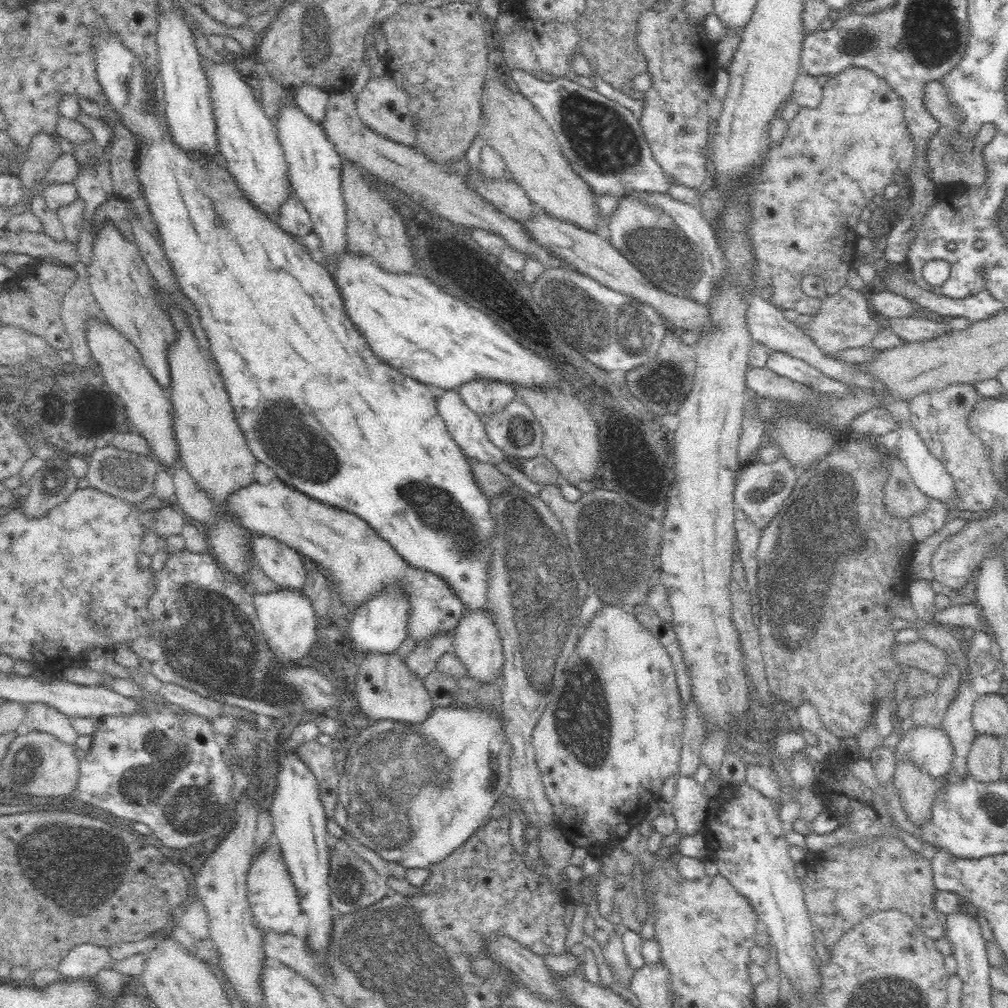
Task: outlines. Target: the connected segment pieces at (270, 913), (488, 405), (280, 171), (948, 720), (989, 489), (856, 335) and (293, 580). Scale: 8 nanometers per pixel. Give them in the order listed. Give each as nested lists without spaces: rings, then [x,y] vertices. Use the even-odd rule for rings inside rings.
[[[269,846],[260,856],[254,858],[247,874],[247,896],[256,926],[261,932],[288,933],[295,919],[302,915],[298,893],[284,863],[282,853]]]
[[[498,381],[468,382],[458,388],[462,401],[481,419],[490,413],[500,413],[506,409],[516,396],[514,388]]]
[[[201,58],[201,64],[210,81],[220,158],[251,206],[275,220],[282,208],[282,202],[290,198],[293,190],[288,179],[288,163],[275,125],[265,116],[259,96],[252,91],[244,81],[244,76],[230,61],[209,62]]]
[[[976,630],[974,632],[974,637],[968,652],[966,652],[966,657],[968,657],[968,670],[961,674],[958,694],[956,694],[954,702],[948,706],[948,710],[946,710],[943,718],[942,729],[947,738],[950,739],[953,748],[951,769],[946,774],[947,782],[962,780],[966,774],[969,774],[966,768],[966,756],[968,756],[968,752],[972,748],[977,733],[971,715],[974,703],[978,697],[998,693],[1000,684],[1004,680],[999,644],[994,638],[988,636],[986,630]]]
[[[952,384],[944,390],[922,392],[911,401],[910,421],[926,447],[952,475],[956,508],[978,512],[992,508],[1003,494],[991,471],[989,448],[968,428],[968,414],[978,400],[970,384]]]
[[[842,286],[836,294],[821,300],[817,314],[810,316],[811,319],[807,317],[800,327],[826,355],[838,354],[846,349],[867,348],[885,326],[883,320],[872,311],[867,296],[861,290]]]
[[[252,535],[252,554],[256,565],[275,582],[278,589],[303,590],[305,583],[309,580],[310,574],[302,562],[304,556],[269,536]]]

